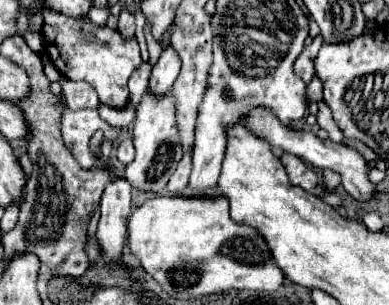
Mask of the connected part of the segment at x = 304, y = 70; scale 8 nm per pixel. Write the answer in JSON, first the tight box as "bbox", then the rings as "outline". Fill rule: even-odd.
{"bbox":[295,35,323,83],"outline":[[[317,35],[317,37],[311,41],[311,45],[305,47],[303,53],[301,53],[301,55],[297,57],[297,61],[295,61],[295,73],[297,73],[297,77],[303,79],[303,83],[309,83],[309,81],[313,79],[313,75],[315,75],[313,61],[315,61],[317,51],[321,49],[321,45],[323,45],[323,37]]]}

